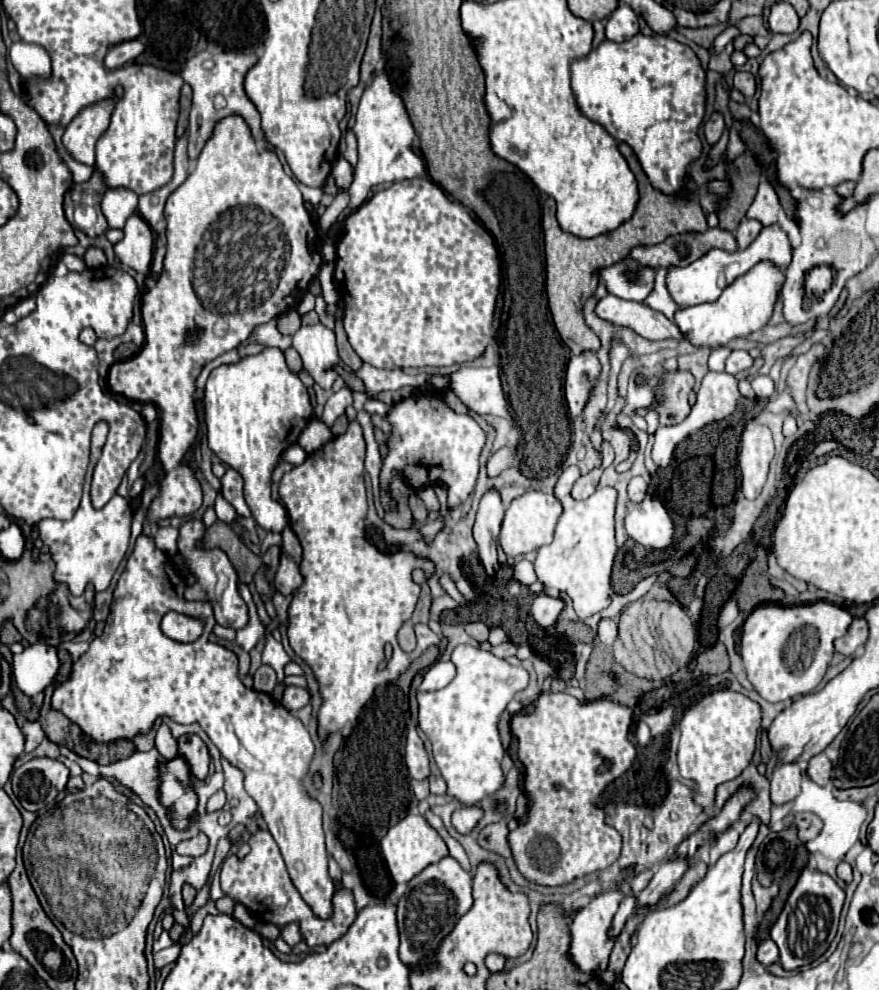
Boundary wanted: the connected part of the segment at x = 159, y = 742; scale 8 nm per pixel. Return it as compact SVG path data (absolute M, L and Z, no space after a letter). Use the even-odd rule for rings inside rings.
M162 724L158 728L158 734L156 734L156 750L164 758L176 758L178 756L178 742L176 742L176 738L172 736L172 732L170 732L170 728L166 724Z

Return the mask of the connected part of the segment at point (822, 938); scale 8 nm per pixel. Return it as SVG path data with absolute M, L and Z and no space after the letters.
M804 868L796 886L792 888L782 914L770 930L770 938L780 950L780 966L788 972L816 962L830 946L838 930L838 918L844 904L844 890L818 870Z

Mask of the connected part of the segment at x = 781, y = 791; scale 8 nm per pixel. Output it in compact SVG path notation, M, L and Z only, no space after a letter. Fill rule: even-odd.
M776 764L770 778L770 800L772 804L792 802L800 792L802 772L796 764Z

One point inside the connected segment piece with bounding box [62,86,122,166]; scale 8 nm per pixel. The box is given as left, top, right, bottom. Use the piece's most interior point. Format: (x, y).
(81, 134)

